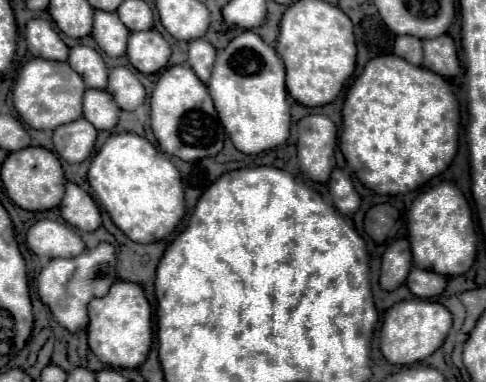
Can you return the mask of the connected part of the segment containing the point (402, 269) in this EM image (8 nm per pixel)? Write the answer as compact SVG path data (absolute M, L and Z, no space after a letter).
M400 238L392 242L382 256L380 286L384 290L396 290L400 284L404 284L410 268L412 268L410 246L408 246L408 240Z

